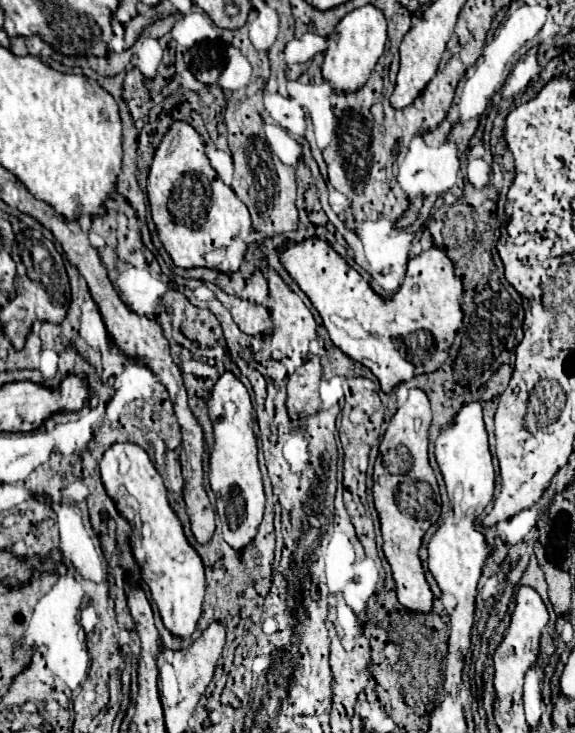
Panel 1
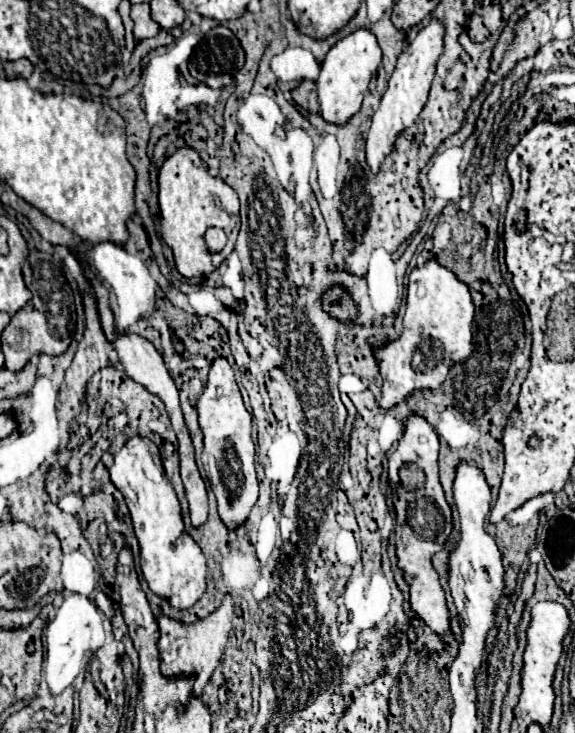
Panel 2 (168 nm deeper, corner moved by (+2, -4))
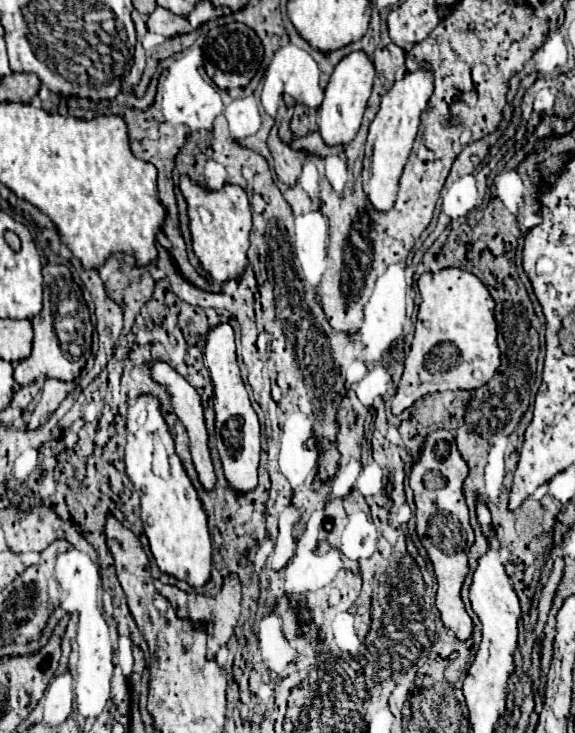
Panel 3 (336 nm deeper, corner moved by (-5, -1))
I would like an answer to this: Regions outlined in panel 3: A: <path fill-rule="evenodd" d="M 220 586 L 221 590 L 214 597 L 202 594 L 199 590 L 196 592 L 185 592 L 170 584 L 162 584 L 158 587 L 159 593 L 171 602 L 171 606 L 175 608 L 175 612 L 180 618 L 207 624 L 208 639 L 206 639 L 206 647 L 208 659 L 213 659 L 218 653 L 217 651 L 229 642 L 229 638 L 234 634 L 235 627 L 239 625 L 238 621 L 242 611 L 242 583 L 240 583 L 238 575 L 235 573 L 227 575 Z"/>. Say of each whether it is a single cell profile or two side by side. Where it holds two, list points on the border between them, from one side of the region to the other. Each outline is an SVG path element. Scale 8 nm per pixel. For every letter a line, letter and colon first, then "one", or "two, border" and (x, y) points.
A: one

